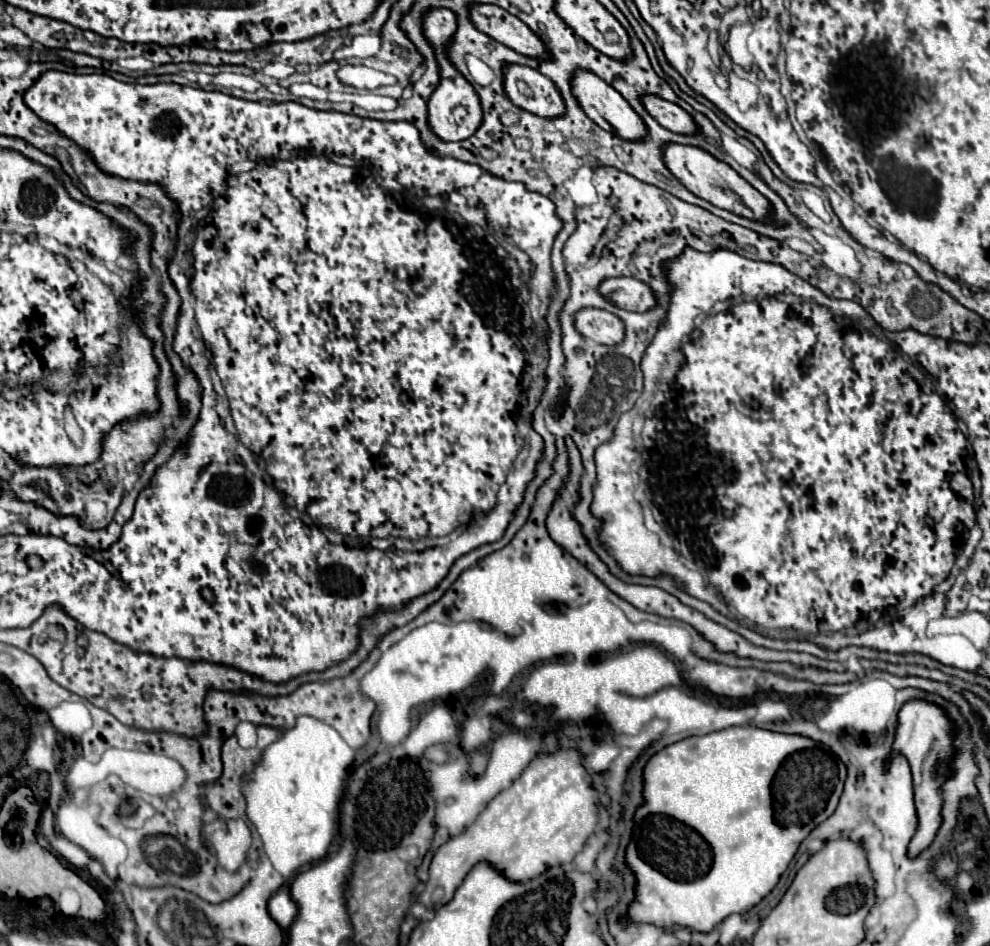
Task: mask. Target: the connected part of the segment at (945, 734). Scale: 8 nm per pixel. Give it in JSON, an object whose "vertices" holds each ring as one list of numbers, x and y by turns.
{"vertices":[[922,700,906,702,898,714,894,750,902,752,910,762,910,768,914,772,914,792,916,792,916,808,918,808,918,832,914,834,914,838,908,846,910,856,918,856,924,848,930,846,930,842,934,840,934,834,938,832,940,822,942,822,940,784,948,776,948,760,952,756,950,726,952,726,950,720,938,706,922,702]]}

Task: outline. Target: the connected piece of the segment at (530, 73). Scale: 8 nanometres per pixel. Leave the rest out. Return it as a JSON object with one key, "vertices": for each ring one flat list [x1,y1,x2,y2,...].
{"vertices":[[520,64,504,66,504,92,510,102,526,112,554,118,564,114,564,100,556,86,538,70]]}

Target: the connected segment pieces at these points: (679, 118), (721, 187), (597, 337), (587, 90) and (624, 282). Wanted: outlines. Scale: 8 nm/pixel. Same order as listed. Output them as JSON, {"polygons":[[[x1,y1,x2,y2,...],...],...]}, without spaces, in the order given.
{"polygons":[[[644,94,642,106,646,112,664,128,678,132,678,134,696,134,696,124,688,112,684,112,678,104,672,104,660,96]],[[670,142,662,150,662,160,664,160,666,168,672,172,672,176,682,186,686,186,692,194,712,202,714,206,730,210,730,212,750,218,750,220,770,218,770,202,758,190,754,190,738,172,734,172,726,162,716,160,710,152,696,148,696,146,684,146,684,144]],[[596,308,578,310,574,314,574,326,586,340,594,340,606,346,618,344,624,338,622,320,606,310,596,310]],[[574,70,572,80,570,80,570,88,574,98,578,100,578,104,582,106,582,110,586,112,586,116,590,120,594,120,600,128,618,134,624,140,636,140,636,138,644,138,646,136,646,126,640,120,640,116,630,108,630,104,604,80,600,80,594,72,590,70]],[[606,278,598,290,610,304,630,312,646,312,656,304,652,290,634,278]]]}

